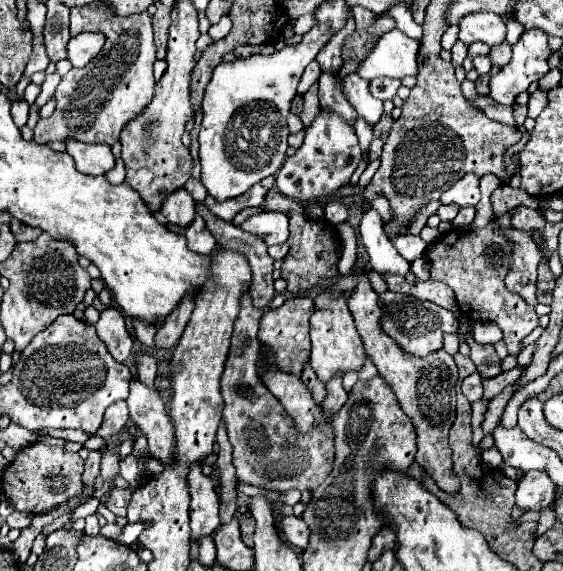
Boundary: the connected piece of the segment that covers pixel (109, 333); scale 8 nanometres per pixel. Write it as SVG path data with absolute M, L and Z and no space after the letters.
M109 306L101 312L99 322L95 324L99 338L107 344L111 356L117 362L127 362L131 358L131 348L133 348L133 340L127 332L125 326L125 318L121 314L119 308Z

